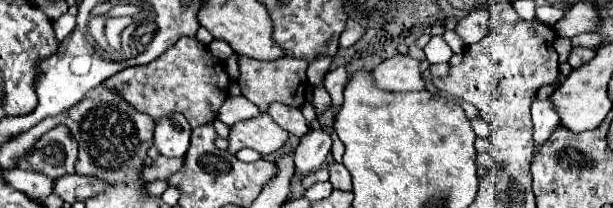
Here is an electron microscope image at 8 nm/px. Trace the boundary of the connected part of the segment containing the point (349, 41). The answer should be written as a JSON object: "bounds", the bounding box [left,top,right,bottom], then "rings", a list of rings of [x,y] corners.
{"bounds":[340,20,364,48],"rings":[[[348,20],[346,30],[344,30],[342,36],[340,36],[340,48],[350,48],[350,46],[354,46],[354,44],[362,38],[362,34],[364,34],[364,28],[362,28],[358,22]]]}

